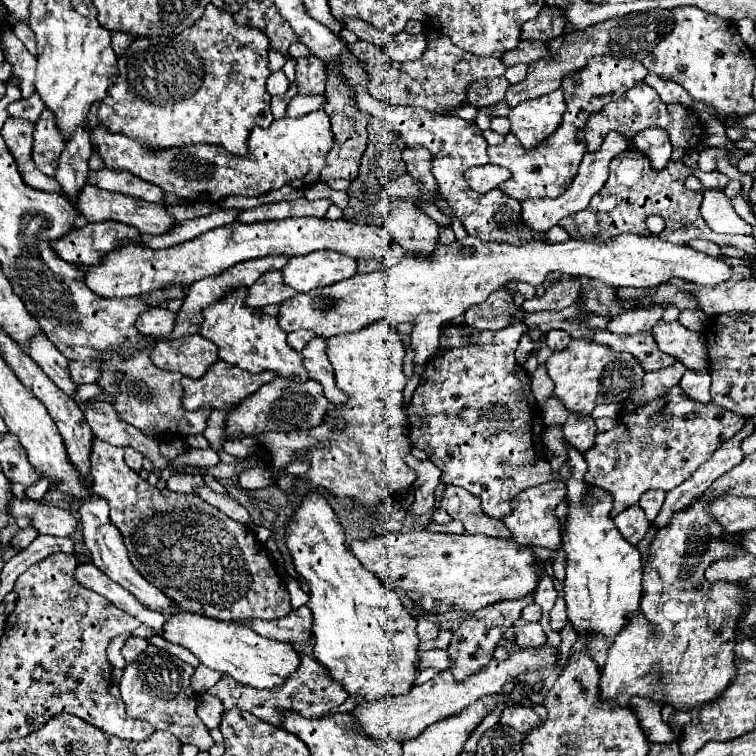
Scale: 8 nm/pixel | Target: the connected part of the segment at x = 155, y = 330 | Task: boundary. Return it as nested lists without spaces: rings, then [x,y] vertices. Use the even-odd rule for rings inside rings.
[[[158,307],[158,309],[150,309],[150,311],[144,311],[134,327],[142,333],[142,335],[168,335],[170,329],[174,329],[174,315],[172,311],[164,309],[164,307]]]

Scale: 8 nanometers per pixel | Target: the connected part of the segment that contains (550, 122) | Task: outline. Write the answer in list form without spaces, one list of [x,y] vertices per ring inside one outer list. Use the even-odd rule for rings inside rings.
[[[562,91],[542,95],[542,99],[530,99],[530,103],[520,103],[518,107],[510,109],[510,113],[508,113],[510,133],[522,143],[524,149],[534,149],[540,143],[544,143],[560,127],[564,111],[566,111],[566,101],[564,101]]]

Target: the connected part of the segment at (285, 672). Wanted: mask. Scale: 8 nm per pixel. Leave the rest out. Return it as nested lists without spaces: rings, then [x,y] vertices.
[[[180,611],[172,615],[162,627],[162,637],[168,643],[182,645],[188,651],[192,651],[202,665],[216,669],[224,675],[230,675],[238,683],[254,689],[270,689],[282,685],[286,677],[292,675],[300,665],[298,651],[292,645],[274,639],[264,639],[242,623],[232,621],[228,623],[222,619],[212,619],[196,613]]]

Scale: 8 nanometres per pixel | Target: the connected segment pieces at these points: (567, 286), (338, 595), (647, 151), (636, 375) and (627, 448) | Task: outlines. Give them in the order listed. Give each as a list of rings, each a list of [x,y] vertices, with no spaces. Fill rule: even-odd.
[[[570,277],[568,281],[560,281],[554,283],[546,289],[546,293],[541,297],[533,297],[525,300],[522,309],[526,312],[543,312],[543,311],[559,311],[572,305],[574,299],[578,299],[580,291],[576,291],[576,285],[580,287],[580,283],[576,283],[578,277]]]
[[[310,491],[304,495],[290,521],[286,523],[286,547],[290,549],[292,561],[296,571],[300,573],[302,581],[308,585],[308,609],[312,611],[312,637],[314,637],[314,657],[330,671],[332,679],[342,683],[344,691],[352,697],[358,695],[360,703],[370,699],[380,699],[384,695],[406,693],[412,689],[416,679],[416,663],[418,663],[418,635],[416,635],[416,621],[410,613],[402,607],[396,593],[386,591],[382,581],[366,571],[358,559],[350,553],[344,541],[344,527],[338,521],[338,515],[328,505],[328,501]]]
[[[650,127],[646,131],[640,131],[634,137],[634,147],[650,159],[650,167],[654,171],[662,171],[672,155],[670,139],[666,131],[662,131],[660,127]]]
[[[572,339],[566,351],[554,351],[546,361],[546,371],[554,381],[554,397],[564,403],[570,413],[586,417],[596,405],[622,403],[632,391],[642,387],[642,365],[630,353],[614,353],[610,347],[586,343],[586,339]]]
[[[672,387],[662,399],[644,403],[638,409],[626,407],[618,417],[616,429],[596,435],[596,445],[586,451],[588,471],[584,481],[612,495],[612,517],[626,507],[638,505],[640,497],[650,489],[664,493],[684,483],[702,463],[710,459],[720,443],[742,429],[744,417],[726,411],[714,403],[702,405],[682,395],[680,387]]]

